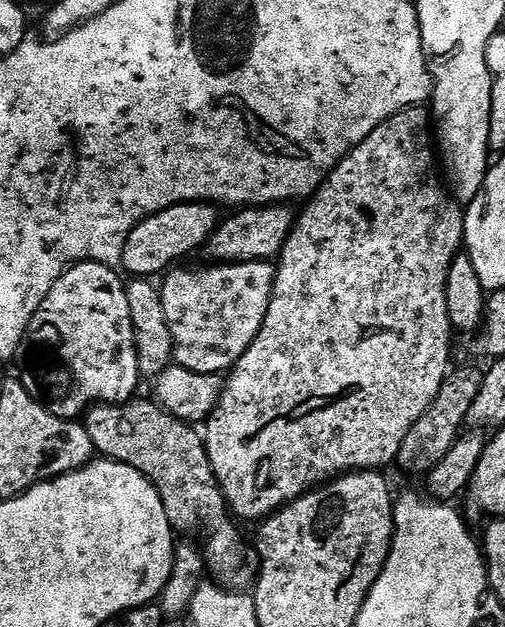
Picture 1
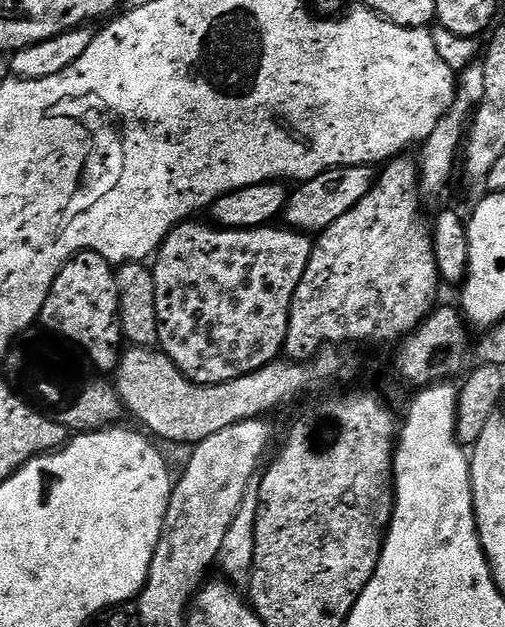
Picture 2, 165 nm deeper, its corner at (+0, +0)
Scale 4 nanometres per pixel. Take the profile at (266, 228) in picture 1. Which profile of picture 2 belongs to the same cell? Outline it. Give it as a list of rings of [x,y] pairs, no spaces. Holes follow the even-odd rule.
[[[359,164],[331,168],[314,178],[297,183],[288,193],[288,204],[282,213],[283,223],[289,229],[305,234],[325,232],[330,225],[338,222],[338,218],[342,218],[342,214],[346,214],[346,210],[352,210],[366,196],[372,188],[373,179],[373,169],[369,165]]]

